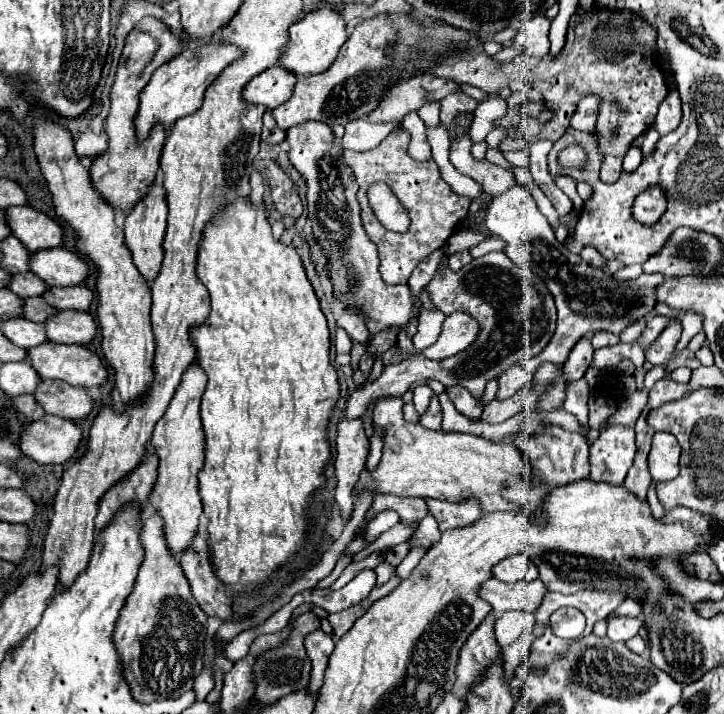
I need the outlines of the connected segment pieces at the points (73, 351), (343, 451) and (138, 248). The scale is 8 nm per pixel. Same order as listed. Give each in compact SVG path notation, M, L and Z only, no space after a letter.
M52 341L42 343L40 347L28 349L28 363L42 379L58 379L74 387L96 387L96 385L102 385L108 377L106 367L98 359L98 355L94 355L82 345L60 345Z
M350 419L350 421L338 423L334 473L336 473L336 479L338 479L336 501L340 505L342 519L348 519L352 509L354 509L352 489L358 481L360 471L364 469L368 449L370 449L370 443L368 443L368 437L364 433L360 419Z
M152 185L150 191L148 191L148 195L126 217L126 227L124 227L126 247L130 249L134 265L138 267L140 275L146 281L156 279L156 275L160 273L160 267L162 267L162 259L164 259L162 241L164 241L164 231L166 231L166 217L168 217L166 191L164 191L164 187L158 187L158 185Z

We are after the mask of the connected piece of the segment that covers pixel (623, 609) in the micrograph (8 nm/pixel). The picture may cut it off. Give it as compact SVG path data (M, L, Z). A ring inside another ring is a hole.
M626 599L626 601L622 601L622 605L616 609L616 611L612 611L612 615L634 615L634 613L640 613L640 605L634 601L634 599Z

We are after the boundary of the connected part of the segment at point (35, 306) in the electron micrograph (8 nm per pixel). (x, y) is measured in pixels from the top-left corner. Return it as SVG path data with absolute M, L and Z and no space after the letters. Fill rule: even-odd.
M28 297L28 299L24 299L24 313L22 313L22 317L28 319L28 321L42 323L46 317L50 317L54 313L56 313L56 309L50 307L42 297Z

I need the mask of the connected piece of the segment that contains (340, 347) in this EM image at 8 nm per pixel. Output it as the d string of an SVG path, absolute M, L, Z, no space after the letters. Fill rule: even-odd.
M339 327L334 338L334 344L336 352L338 354L343 354L349 352L349 346L352 346L353 342L351 341L347 332L343 328Z

